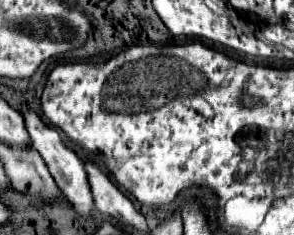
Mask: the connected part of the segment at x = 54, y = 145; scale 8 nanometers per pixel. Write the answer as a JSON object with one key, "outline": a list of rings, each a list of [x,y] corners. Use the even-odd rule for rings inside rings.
{"outline":[[[23,111],[21,115],[23,115],[23,119],[25,119],[25,129],[29,131],[31,143],[33,143],[33,147],[39,151],[39,155],[45,159],[45,165],[49,167],[49,173],[53,175],[57,187],[61,187],[61,191],[65,191],[65,197],[73,203],[73,207],[75,207],[81,215],[89,215],[91,209],[93,209],[93,197],[91,197],[89,181],[87,181],[85,169],[83,169],[83,161],[75,155],[73,149],[69,149],[69,147],[63,143],[63,139],[61,139],[61,135],[57,133],[57,129],[45,125],[37,113],[33,113],[33,111]]]}

